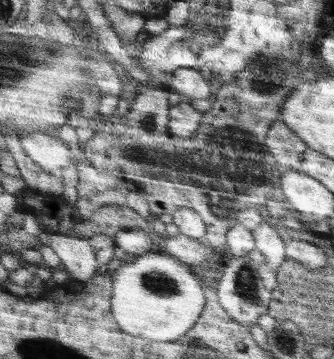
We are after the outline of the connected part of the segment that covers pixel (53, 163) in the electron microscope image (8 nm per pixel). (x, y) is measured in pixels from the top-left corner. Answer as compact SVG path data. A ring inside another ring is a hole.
M22 134L19 145L44 170L54 170L70 164L76 166L77 159L71 154L70 146L48 134Z

